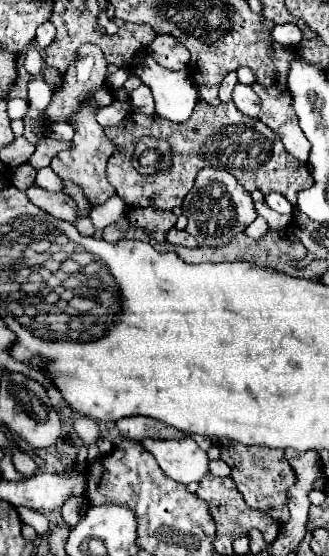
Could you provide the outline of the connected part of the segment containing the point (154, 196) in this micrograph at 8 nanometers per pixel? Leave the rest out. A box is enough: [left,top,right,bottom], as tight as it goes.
[105,100,313,210]

